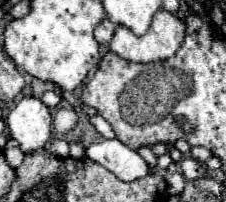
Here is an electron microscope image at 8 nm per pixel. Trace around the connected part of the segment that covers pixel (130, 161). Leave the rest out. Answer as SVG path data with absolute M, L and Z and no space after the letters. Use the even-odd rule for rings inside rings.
M102 140L90 144L86 148L86 154L90 160L108 168L112 174L116 174L116 178L124 182L138 180L150 172L144 158L136 150L122 144L120 140Z

